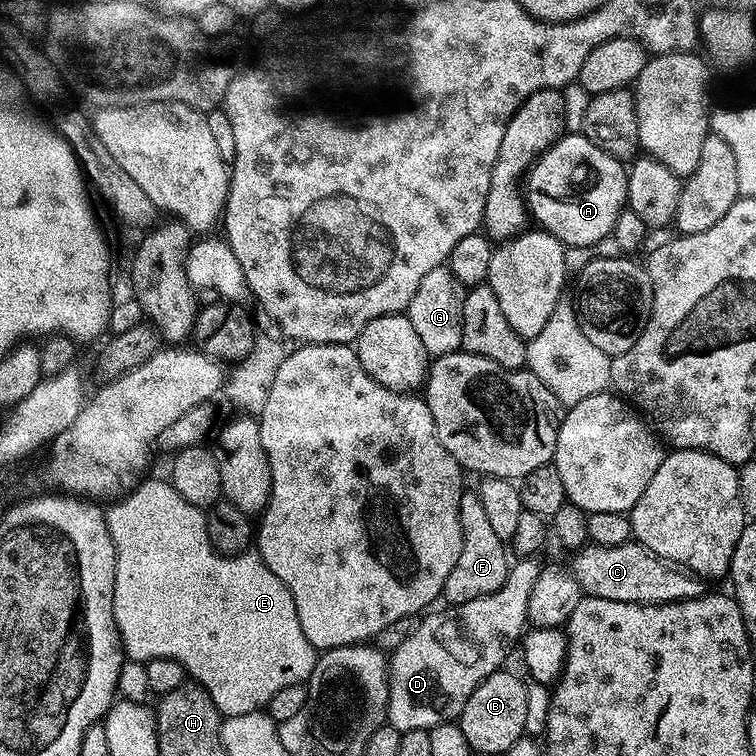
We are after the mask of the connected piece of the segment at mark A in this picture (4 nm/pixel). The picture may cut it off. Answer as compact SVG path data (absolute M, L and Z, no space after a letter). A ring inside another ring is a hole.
M565 134L540 155L526 173L526 203L533 221L561 244L594 246L612 235L614 222L628 203L625 165L583 134Z

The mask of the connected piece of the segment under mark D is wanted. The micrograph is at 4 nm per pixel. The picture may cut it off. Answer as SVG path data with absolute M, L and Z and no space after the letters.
M520 558L509 567L506 582L494 594L474 598L465 604L445 607L445 612L432 610L417 623L416 629L395 652L388 664L388 715L387 723L393 724L401 734L410 730L427 730L455 721L466 706L470 694L487 676L501 671L508 647L525 635L528 624L530 590L542 567L536 558Z

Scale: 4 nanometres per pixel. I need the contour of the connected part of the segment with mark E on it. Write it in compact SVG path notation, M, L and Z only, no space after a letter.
M167 479L148 480L145 484L137 483L127 495L117 499L107 509L106 515L110 538L116 547L114 622L116 629L120 631L120 642L129 661L176 660L184 667L185 673L195 683L203 686L210 694L210 698L214 698L214 706L218 706L220 715L224 718L261 711L270 702L270 698L274 698L274 694L278 694L278 690L283 690L291 684L307 681L307 676L316 668L318 649L308 641L306 634L302 634L302 622L298 622L298 610L294 606L294 598L290 594L290 590L286 590L286 586L278 578L278 574L274 574L274 570L270 570L270 566L266 566L266 562L262 562L259 552L249 550L240 553L239 556L220 555L212 547L208 537L208 521L205 513L190 502L186 502L186 498L182 498L178 494L178 490L172 487Z

